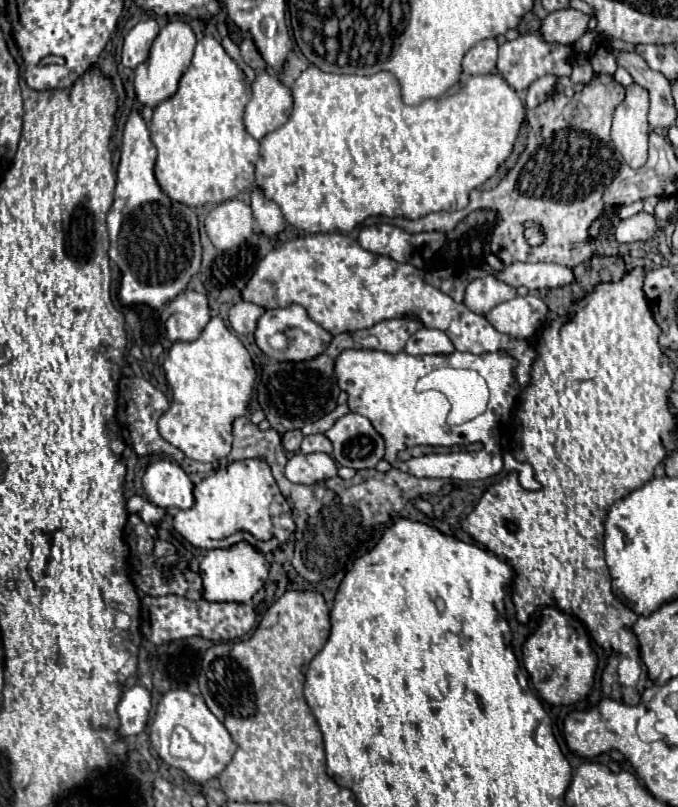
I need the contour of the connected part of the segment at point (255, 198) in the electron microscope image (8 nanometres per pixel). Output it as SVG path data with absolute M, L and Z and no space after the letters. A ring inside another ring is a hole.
M256 186L250 190L250 206L262 234L276 236L284 228L284 216L280 208L272 200L266 200L262 190Z

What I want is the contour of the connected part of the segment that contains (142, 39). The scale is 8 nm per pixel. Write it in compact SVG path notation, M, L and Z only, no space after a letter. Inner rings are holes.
M154 18L138 22L124 38L124 48L122 48L122 64L126 68L136 68L140 62L148 58L150 44L154 42L158 34L158 22Z

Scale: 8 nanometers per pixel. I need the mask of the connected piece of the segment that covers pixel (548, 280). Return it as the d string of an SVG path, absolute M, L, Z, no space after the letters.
M514 262L506 266L502 274L496 274L498 280L510 286L526 286L528 290L546 290L546 288L562 288L570 286L574 278L574 270L562 264L522 264Z

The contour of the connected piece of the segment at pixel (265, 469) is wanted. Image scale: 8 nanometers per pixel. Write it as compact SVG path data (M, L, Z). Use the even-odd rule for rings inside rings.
M248 458L228 464L206 476L194 488L194 506L174 516L174 530L192 546L206 550L210 540L222 540L238 532L248 532L258 542L270 542L270 548L282 548L294 534L292 510L280 494L266 460Z

